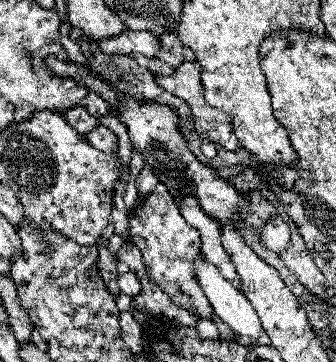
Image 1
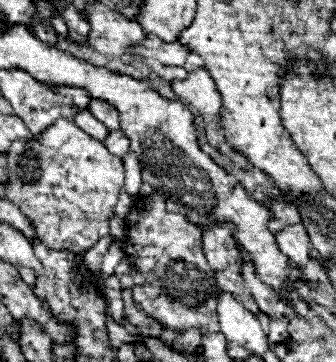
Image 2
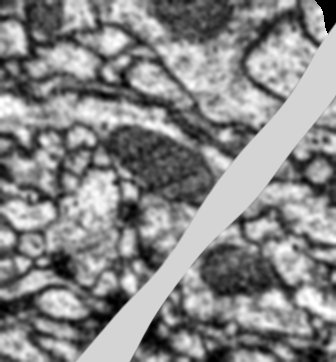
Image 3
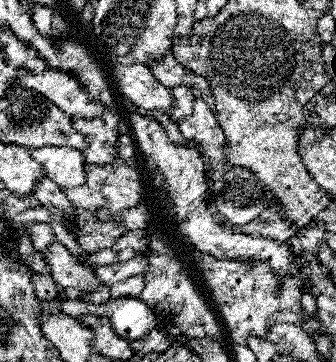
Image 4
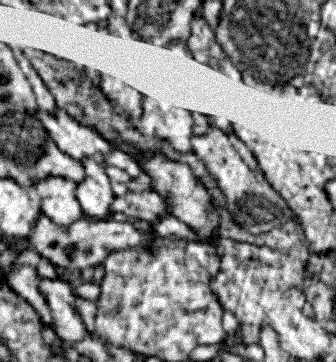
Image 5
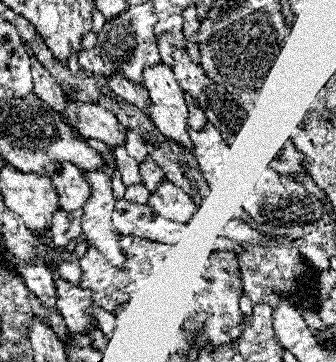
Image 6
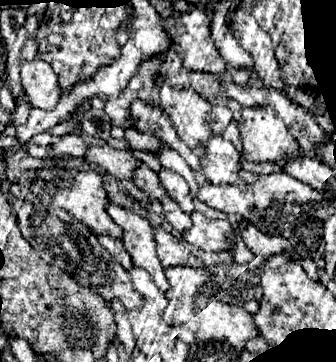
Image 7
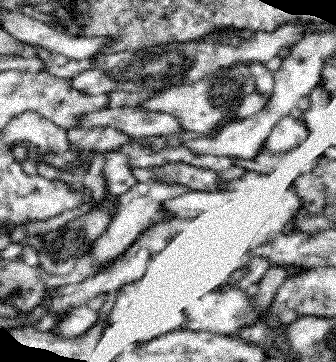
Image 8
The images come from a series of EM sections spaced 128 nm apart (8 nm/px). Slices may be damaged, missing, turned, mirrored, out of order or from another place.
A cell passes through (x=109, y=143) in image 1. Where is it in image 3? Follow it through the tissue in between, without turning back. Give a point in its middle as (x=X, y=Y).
(x=102, y=158)

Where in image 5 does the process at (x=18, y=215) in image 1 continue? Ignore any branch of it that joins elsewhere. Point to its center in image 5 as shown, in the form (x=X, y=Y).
(x=24, y=282)

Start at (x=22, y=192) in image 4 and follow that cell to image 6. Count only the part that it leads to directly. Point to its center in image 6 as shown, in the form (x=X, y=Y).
(x=35, y=198)

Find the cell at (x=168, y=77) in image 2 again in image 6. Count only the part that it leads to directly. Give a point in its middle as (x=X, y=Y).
(x=197, y=119)

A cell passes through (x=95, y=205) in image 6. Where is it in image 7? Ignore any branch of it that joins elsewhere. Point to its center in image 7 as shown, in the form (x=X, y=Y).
(x=190, y=112)

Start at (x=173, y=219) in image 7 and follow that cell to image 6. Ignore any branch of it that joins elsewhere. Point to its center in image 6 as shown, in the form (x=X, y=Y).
(x=135, y=146)

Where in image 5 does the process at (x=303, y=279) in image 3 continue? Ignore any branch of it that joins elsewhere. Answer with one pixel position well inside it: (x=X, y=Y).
(x=258, y=285)

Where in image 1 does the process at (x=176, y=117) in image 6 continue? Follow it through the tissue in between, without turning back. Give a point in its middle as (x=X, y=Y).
(x=87, y=11)

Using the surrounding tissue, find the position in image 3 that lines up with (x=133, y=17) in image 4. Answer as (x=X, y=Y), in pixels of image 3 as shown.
(x=59, y=4)

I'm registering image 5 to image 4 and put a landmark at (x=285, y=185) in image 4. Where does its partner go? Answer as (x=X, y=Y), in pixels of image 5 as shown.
(x=288, y=199)

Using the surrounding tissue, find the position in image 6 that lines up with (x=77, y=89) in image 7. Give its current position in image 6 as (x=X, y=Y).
(x=250, y=305)

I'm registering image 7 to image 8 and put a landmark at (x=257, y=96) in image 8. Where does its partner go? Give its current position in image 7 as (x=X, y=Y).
(x=31, y=139)

